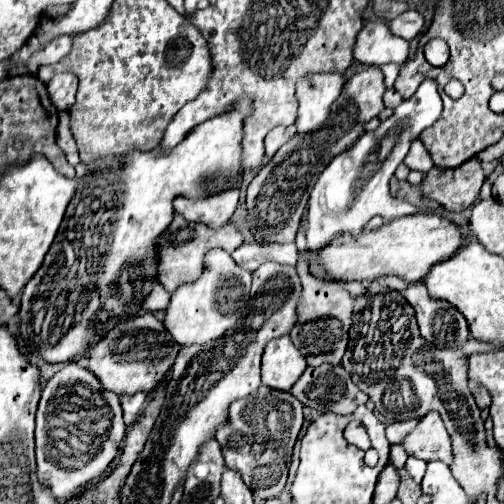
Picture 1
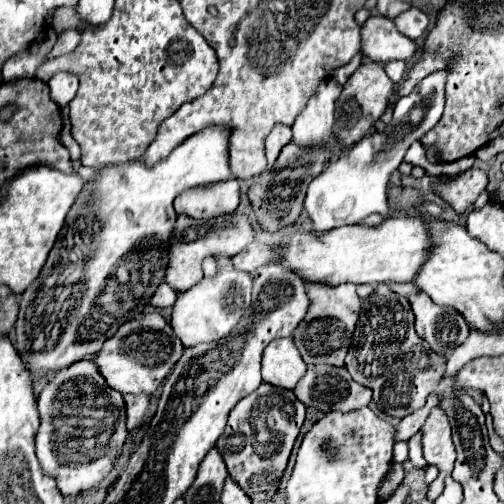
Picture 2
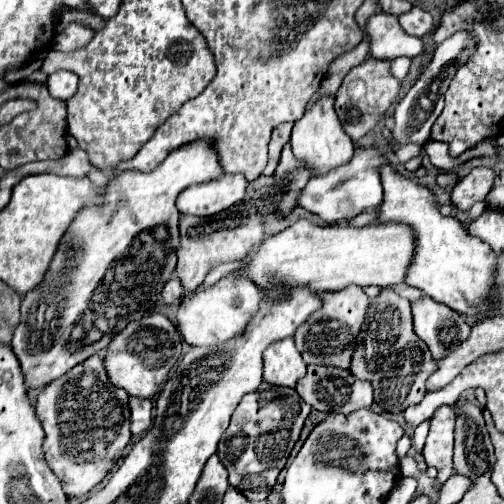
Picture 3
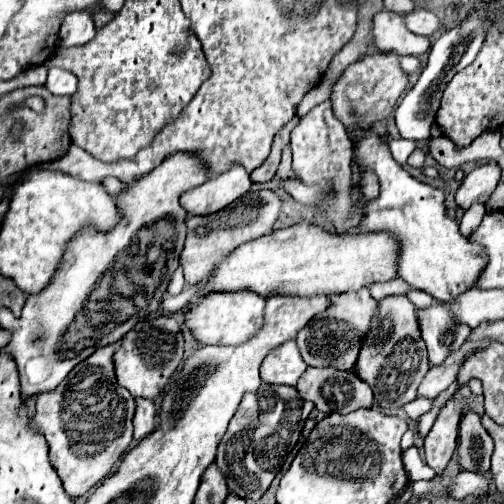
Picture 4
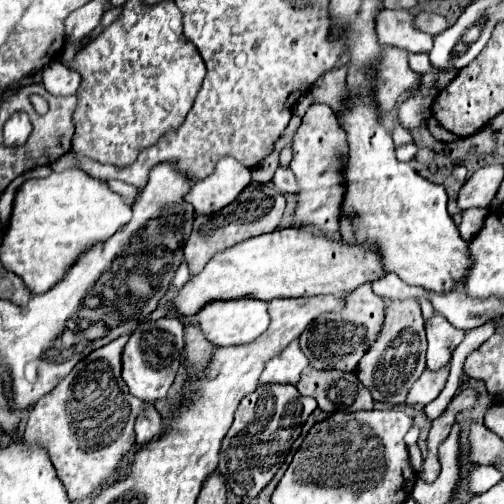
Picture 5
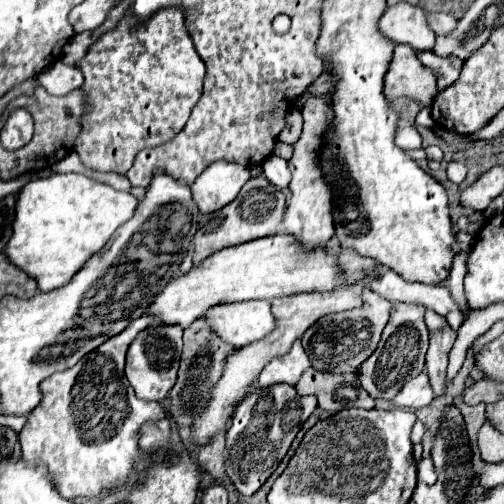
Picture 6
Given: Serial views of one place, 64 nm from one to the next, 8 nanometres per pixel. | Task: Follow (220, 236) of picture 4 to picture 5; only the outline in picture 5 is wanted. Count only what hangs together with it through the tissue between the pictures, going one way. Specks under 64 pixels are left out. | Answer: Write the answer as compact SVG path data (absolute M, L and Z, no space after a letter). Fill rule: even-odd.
M250 184L232 204L228 204L220 212L208 214L208 216L196 216L194 224L192 224L192 234L184 246L184 260L188 262L190 276L200 272L204 268L204 264L216 252L222 252L224 248L232 248L234 244L238 244L242 240L274 232L282 220L282 212L284 212L284 196L282 194L270 192L270 188L264 190L262 184ZM218 220L226 220L226 222L222 226L218 226Z

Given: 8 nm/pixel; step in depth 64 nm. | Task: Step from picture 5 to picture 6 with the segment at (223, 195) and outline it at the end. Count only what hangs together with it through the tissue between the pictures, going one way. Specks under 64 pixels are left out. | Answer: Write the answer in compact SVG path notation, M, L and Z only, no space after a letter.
M214 162L210 164L192 184L192 198L202 214L218 212L230 204L240 188L250 180L250 168L236 162Z

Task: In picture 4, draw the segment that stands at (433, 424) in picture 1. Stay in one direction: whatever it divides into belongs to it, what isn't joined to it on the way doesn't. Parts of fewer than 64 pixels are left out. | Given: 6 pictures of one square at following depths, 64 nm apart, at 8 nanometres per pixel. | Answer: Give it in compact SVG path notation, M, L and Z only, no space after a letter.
M452 398L442 408L440 414L428 432L424 440L424 452L426 452L426 464L442 476L446 472L446 466L452 458L452 452L456 448L458 440L458 422L462 416L462 410L466 408L466 400Z

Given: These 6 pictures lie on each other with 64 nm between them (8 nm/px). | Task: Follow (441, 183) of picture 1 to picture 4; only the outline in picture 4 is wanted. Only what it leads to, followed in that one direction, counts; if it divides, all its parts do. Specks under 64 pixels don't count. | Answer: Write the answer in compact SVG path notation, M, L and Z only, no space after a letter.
M484 164L476 166L470 174L464 176L454 200L460 208L468 210L474 202L486 202L500 180L500 166L498 164Z

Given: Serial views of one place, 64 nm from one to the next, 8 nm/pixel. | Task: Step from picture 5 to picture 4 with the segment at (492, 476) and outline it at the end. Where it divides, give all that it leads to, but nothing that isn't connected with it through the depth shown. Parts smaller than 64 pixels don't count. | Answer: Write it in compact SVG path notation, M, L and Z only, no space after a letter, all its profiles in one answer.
M460 472L450 484L448 484L448 492L446 496L462 500L464 496L472 494L472 492L486 492L488 490L488 480L482 474L476 472Z

